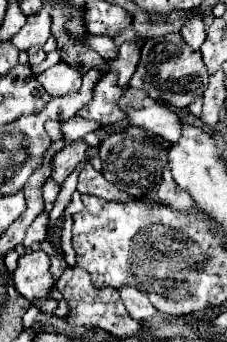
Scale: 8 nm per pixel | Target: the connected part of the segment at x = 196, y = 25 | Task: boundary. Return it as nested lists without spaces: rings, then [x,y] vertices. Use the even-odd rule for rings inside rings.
[[[200,17],[188,19],[188,23],[180,29],[180,35],[184,37],[184,41],[186,41],[194,51],[200,51],[200,47],[202,47],[200,35],[202,35],[202,39],[206,39],[206,29],[204,29],[202,19],[200,19]]]

